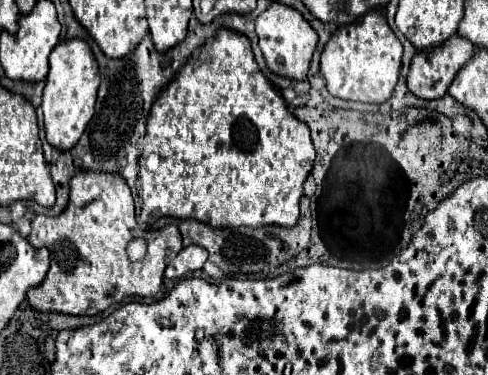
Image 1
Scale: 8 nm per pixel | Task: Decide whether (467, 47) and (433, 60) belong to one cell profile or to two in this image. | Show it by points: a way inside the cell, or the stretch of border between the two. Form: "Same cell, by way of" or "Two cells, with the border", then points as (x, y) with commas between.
Same cell, by way of (445, 51)

